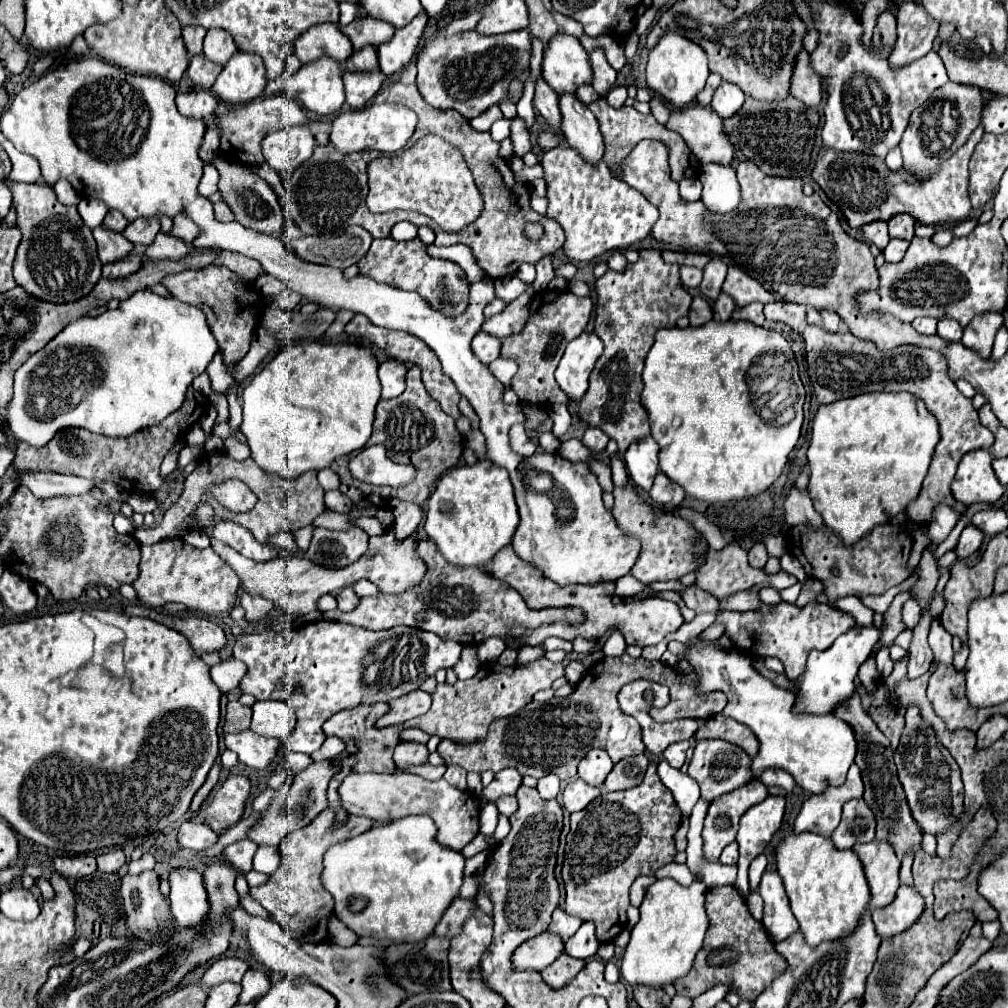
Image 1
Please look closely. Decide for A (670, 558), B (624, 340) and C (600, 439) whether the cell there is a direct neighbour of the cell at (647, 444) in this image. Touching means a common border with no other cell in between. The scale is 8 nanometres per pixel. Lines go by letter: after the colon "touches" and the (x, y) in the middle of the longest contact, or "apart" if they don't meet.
A: touches (636, 487)
B: touches (635, 441)
C: apart

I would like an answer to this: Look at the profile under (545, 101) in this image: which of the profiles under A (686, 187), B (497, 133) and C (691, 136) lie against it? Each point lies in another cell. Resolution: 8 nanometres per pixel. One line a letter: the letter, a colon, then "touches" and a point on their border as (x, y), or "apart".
A: apart
B: apart
C: apart

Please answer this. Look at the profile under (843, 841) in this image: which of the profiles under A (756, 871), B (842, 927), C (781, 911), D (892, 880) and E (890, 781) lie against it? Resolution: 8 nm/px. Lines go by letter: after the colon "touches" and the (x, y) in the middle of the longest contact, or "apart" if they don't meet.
A: apart
B: touches (838, 847)
C: apart
D: touches (863, 843)
E: touches (873, 815)

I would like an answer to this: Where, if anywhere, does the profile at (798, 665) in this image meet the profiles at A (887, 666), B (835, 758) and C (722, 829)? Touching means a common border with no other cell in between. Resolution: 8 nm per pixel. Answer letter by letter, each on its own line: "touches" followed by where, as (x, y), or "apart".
A: apart
B: touches (744, 650)
C: apart

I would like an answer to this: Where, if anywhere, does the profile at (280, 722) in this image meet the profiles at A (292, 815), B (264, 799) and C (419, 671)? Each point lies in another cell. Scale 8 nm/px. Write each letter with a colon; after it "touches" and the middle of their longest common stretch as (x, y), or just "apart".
A: apart
B: apart
C: touches (286, 702)

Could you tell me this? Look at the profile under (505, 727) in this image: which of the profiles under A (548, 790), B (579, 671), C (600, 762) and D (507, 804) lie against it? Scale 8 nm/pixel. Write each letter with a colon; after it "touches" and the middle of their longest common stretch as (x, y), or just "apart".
A: touches (551, 773)
B: touches (581, 678)
C: touches (589, 751)
D: apart

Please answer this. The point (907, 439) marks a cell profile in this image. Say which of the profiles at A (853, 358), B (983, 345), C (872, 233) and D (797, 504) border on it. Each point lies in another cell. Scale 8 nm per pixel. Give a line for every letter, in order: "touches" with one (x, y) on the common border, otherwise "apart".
A: touches (926, 410)
B: apart
C: apart
D: touches (814, 507)

